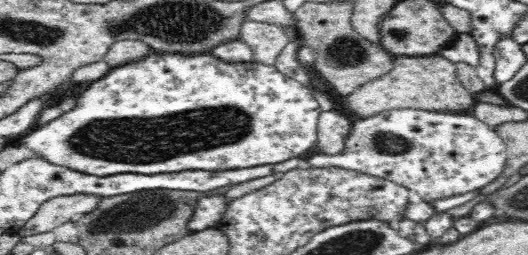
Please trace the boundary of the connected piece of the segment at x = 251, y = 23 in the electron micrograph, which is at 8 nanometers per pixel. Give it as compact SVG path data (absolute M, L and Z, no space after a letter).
M256 19L244 21L240 40L252 50L252 61L268 66L274 66L276 58L289 42L286 30L280 25L262 23Z

